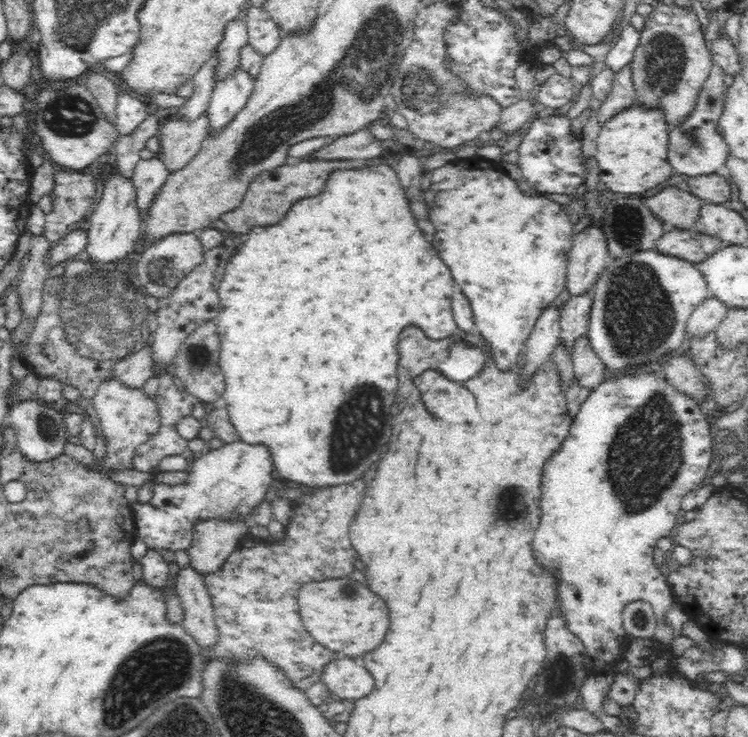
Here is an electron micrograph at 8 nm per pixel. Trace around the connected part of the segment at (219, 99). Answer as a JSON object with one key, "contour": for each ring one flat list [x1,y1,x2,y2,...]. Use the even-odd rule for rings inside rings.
{"contour":[[242,67,234,69,229,77,216,83,208,108,208,135,217,133,240,112,252,94,255,80]]}

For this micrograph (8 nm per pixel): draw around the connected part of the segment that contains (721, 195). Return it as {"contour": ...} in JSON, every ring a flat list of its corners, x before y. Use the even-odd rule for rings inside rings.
{"contour":[[719,172,690,177,686,185,682,187,688,189,704,203,726,204,732,196,732,192,730,192,732,188,730,188,728,180]]}

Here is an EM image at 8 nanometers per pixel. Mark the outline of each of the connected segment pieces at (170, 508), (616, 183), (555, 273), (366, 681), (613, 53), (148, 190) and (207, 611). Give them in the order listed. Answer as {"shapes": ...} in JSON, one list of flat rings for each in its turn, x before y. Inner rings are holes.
{"shapes":[[[242,440,224,443,218,449,196,455,189,464,188,480,184,484,155,482,152,499,141,504,131,502,137,537,150,549,162,548,175,552,189,549,193,539,193,526,198,519,248,518,252,522,254,507,260,504,274,478,274,461,264,444,248,444]],[[637,103,601,123,596,140,595,159,600,168,600,180,614,192,640,194,674,173,668,161,668,134,672,126,666,123,660,107,646,109]],[[480,157,480,164,476,164,476,166,468,164,468,168,466,168,466,164,468,164,466,160,458,160,458,162,454,160,430,172,430,176,432,176,432,192,436,194,436,204,434,204,434,208,430,208,430,220,436,226,436,236,432,236,432,244,438,248,438,254,442,256,442,260,452,270,452,276,456,280,455,284,458,284,460,290,468,296,472,312,474,313,474,322,478,327,480,335,489,344,489,355,496,361,496,367,505,371,506,369,516,367,520,362,525,342,528,340,538,317,546,307,550,306,555,298,560,296,560,293,567,286,566,270,568,270,568,257,573,246,574,232,572,232,572,222,566,216,566,212,562,210,560,203,549,200,546,194,538,192,532,194,524,193,518,187,518,182,510,178,501,166,495,163,486,163,482,157]],[[346,656,328,662,320,678,339,700,354,702,365,698,374,688,372,673,357,659]],[[631,24,623,26,621,34,612,42,604,64,617,74,623,66,630,65,638,44,640,44,640,31]],[[160,154,150,159,140,159,135,166,132,183,136,187,136,205,141,213,141,220,146,220,146,212,156,193,162,188,170,172]],[[184,567,175,576,173,584,184,612,182,627,202,650,216,644,219,632,204,577,194,567]]]}

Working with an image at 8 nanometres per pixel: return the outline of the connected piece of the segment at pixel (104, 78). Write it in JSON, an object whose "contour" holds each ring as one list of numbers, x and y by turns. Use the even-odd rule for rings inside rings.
{"contour":[[102,71,84,74,81,82,96,97,108,121,115,124,119,82,114,76]]}

